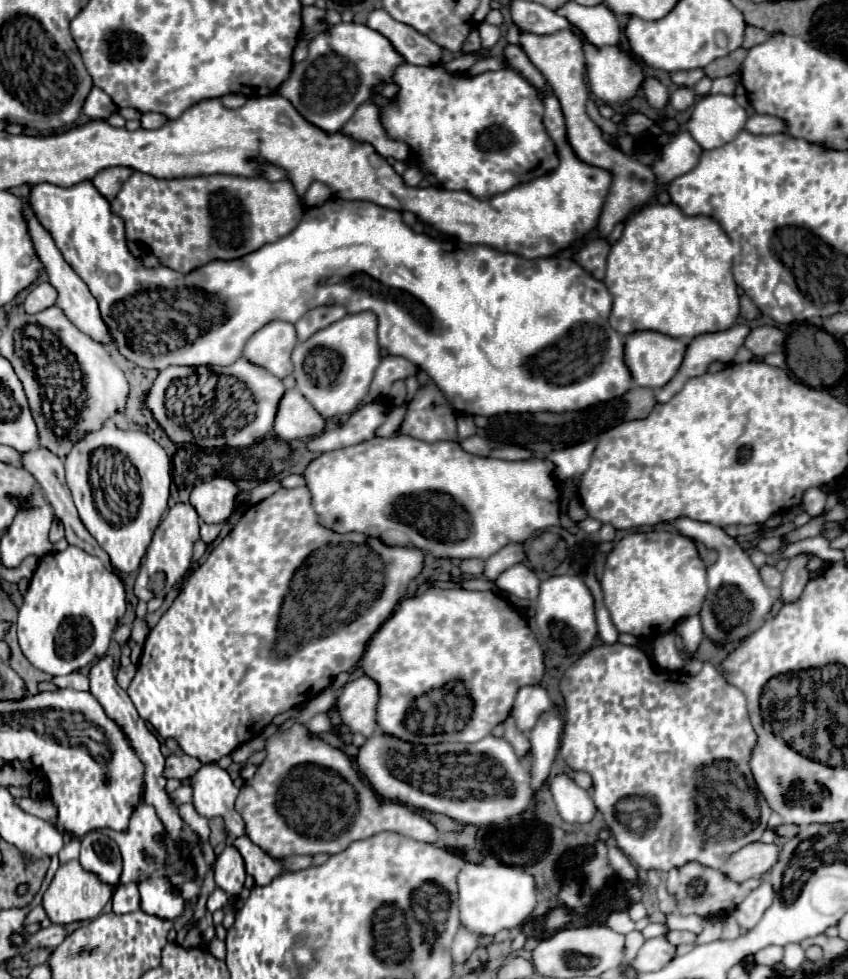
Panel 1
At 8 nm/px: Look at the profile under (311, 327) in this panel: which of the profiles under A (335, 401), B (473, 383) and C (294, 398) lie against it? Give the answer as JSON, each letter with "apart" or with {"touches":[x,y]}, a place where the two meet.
{"A":{"touches":[323,328]},"B":{"touches":[325,304]},"C":"apart"}

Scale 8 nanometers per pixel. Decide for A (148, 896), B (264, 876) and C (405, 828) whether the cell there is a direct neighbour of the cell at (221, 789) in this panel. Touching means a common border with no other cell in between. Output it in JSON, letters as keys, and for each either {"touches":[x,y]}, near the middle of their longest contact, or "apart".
{"A":"apart","B":{"touches":[238,836]},"C":{"touches":[239,813]}}

